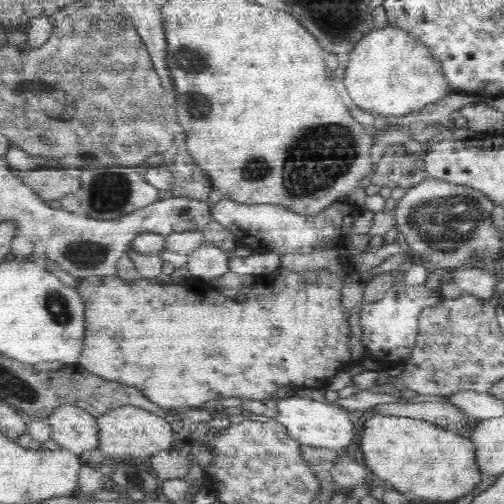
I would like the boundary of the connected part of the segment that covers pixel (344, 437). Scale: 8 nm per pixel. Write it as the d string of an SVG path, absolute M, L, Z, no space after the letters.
M293 395L285 398L277 398L277 415L274 417L285 431L302 445L345 449L354 438L355 423L352 422L352 414L348 410L331 402L321 403L320 399Z

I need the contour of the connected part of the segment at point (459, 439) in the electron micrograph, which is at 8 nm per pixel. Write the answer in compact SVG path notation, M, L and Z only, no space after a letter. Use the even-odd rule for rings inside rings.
M372 413L367 414L367 416L361 421L360 426L364 428L362 437L360 438L360 448L364 453L364 462L366 463L366 467L371 473L371 476L374 476L377 482L384 482L389 488L398 490L411 501L446 502L456 500L470 494L470 492L472 492L472 490L474 490L474 488L476 488L476 486L482 481L482 473L478 471L478 463L476 463L475 444L468 437L467 433L464 433L463 431L461 432L452 428L445 429L430 422L426 422L425 420Z

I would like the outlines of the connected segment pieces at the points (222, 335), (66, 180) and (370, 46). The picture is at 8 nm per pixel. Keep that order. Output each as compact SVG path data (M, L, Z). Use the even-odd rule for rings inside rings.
M342 247L339 248L340 254L346 258L345 269L340 269L335 272L332 270L302 270L300 272L286 271L279 267L274 274L272 284L263 284L260 287L260 300L258 297L249 297L240 303L234 299L224 298L220 294L194 294L198 290L202 290L202 286L194 285L191 287L181 288L174 286L167 282L153 282L144 279L138 279L132 283L126 283L120 280L116 275L112 276L90 276L86 279L79 280L76 284L76 289L79 292L80 298L84 303L84 326L85 337L83 349L80 354L79 364L88 372L101 376L106 380L115 380L128 386L140 389L140 392L154 404L162 408L170 410L183 410L186 408L202 407L205 402L210 400L220 401L222 398L230 398L231 396L240 397L242 400L264 400L273 398L280 386L290 386L294 384L301 387L308 388L322 388L324 382L335 376L338 371L346 369L346 364L353 358L350 355L350 345L348 345L349 336L349 314L344 313L340 309L340 290L344 288L344 280L352 272L356 272L350 268L350 258L352 255L347 254L347 250ZM178 292L188 292L186 298L178 296Z
M44 166L38 169L15 170L10 167L10 170L46 202L76 193L81 185L77 174L64 172L60 168Z
M390 25L370 30L350 54L343 76L346 100L375 117L405 116L452 92L441 72L442 63L432 61L428 49L407 32Z

